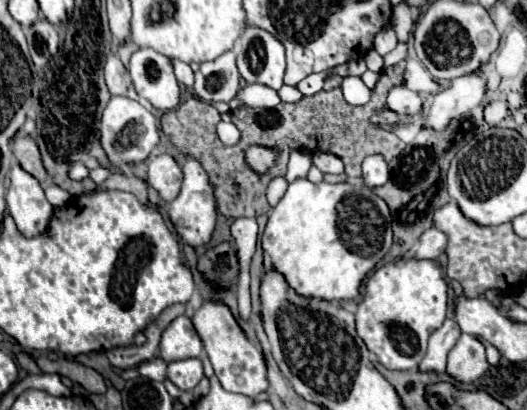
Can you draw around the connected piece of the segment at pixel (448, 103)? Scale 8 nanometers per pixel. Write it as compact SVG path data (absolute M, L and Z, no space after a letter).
M478 72L452 80L448 88L440 90L438 94L430 94L424 100L422 116L426 126L432 130L444 130L452 118L476 108L484 100L484 94L486 80Z

